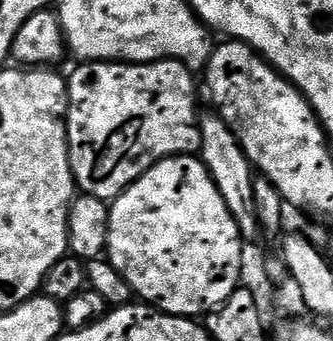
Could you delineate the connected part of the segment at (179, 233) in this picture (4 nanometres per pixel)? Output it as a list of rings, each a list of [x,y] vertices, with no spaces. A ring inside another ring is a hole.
[[[178,154],[176,158],[162,158],[153,168],[149,168],[133,185],[120,194],[118,198],[110,203],[111,215],[109,216],[109,240],[107,241],[106,257],[125,276],[125,280],[131,286],[132,295],[139,294],[144,303],[150,304],[157,310],[162,310],[165,314],[172,314],[178,318],[194,318],[206,316],[213,310],[219,309],[233,296],[233,292],[240,289],[239,277],[243,274],[243,245],[245,239],[243,233],[237,228],[229,208],[225,208],[225,200],[221,200],[221,192],[217,192],[217,184],[213,184],[213,176],[207,170],[202,157],[190,154]]]

